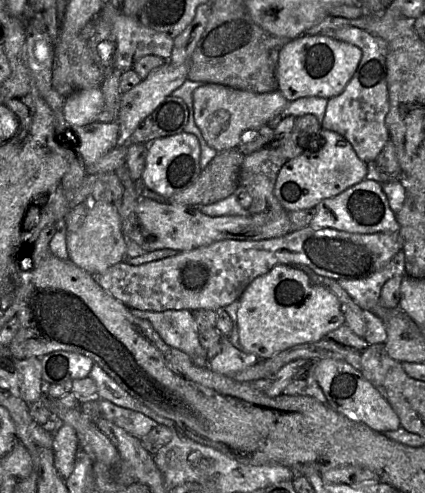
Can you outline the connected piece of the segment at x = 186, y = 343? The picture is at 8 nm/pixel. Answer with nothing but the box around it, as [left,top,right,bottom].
[130,308,209,367]

